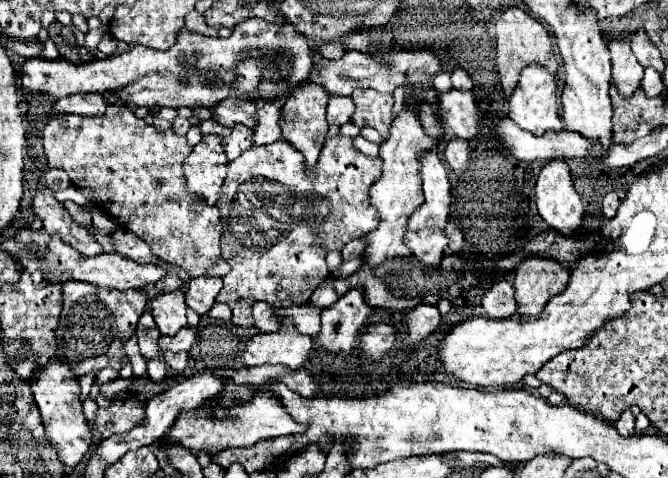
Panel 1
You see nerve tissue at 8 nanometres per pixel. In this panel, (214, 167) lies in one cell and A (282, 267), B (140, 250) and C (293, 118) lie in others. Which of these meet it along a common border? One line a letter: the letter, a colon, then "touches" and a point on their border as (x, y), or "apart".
A: touches (222, 184)
B: apart
C: apart

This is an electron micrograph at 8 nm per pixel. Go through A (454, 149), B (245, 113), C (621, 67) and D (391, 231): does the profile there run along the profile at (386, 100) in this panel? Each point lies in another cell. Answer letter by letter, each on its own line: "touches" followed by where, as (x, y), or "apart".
A: apart
B: apart
C: apart
D: touches (389, 129)

